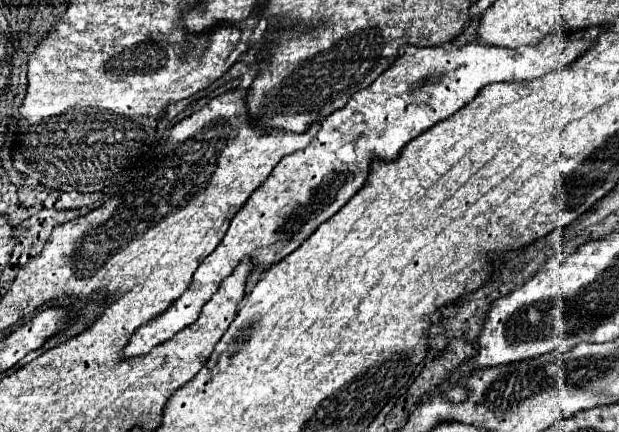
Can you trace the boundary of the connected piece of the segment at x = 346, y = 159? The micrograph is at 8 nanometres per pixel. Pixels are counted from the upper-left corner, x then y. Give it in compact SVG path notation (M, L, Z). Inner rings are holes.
M590 28L568 38L546 36L536 46L522 46L516 50L476 42L452 50L402 46L412 48L412 52L400 54L396 62L368 88L356 92L344 108L332 112L306 148L280 160L264 184L258 186L246 204L236 212L218 248L206 256L206 260L194 272L188 290L174 300L168 310L164 310L152 322L142 324L132 334L122 358L148 354L154 346L166 342L182 328L196 322L202 306L244 258L248 258L254 268L258 266L264 272L296 250L306 238L310 238L310 234L316 232L322 222L332 218L366 184L372 158L396 158L412 138L458 112L492 82L534 80L572 64L590 48L598 34L600 28ZM420 80L426 80L426 84L414 88L414 82Z

